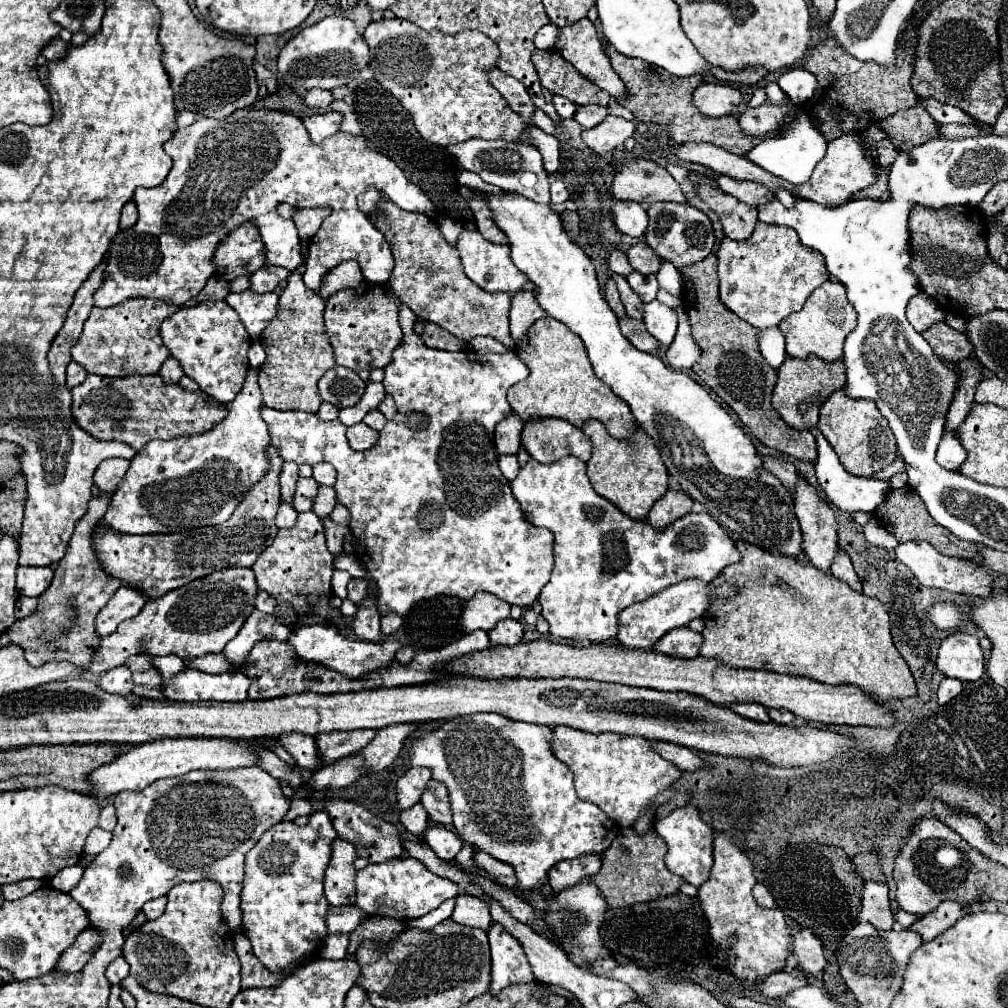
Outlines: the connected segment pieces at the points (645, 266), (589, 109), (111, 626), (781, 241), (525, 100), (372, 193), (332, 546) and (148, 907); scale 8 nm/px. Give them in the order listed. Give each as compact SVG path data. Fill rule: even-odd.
M642 241L632 245L626 255L628 255L630 265L640 273L658 273L658 269L660 269L660 259Z
M582 105L576 109L574 119L582 125L582 129L592 129L596 123L604 121L608 115L608 107L598 107L598 105Z
M120 587L112 595L112 599L100 609L100 613L96 617L96 633L98 635L114 633L122 621L136 617L140 613L140 609L144 607L144 603L146 603L146 599L142 599L142 595L138 595L138 591Z
M756 223L748 243L722 239L718 249L718 279L722 303L750 325L768 329L798 311L808 295L828 279L828 271L822 255L804 247L794 229Z
M496 67L494 71L490 71L490 83L500 91L500 95L506 99L506 103L510 105L510 109L512 109L514 113L518 113L520 117L524 117L526 121L532 119L532 115L534 115L534 111L536 111L536 109L534 109L534 103L532 103L532 99L530 99L530 95L528 95L526 87L524 87L518 79L502 73L502 71Z
M370 187L364 195L358 195L358 209L360 209L362 213L370 215L370 213L374 211L376 203L378 203L382 197L384 197L384 195L382 195L380 191L376 191L374 187Z
M324 517L324 519L322 519L322 525L324 525L326 543L328 543L328 549L332 551L332 555L342 553L342 543L344 543L346 533L350 533L350 529L348 529L346 525L334 523L330 517Z
M158 897L154 901L148 901L142 911L152 921L152 919L158 919L164 913L164 907L166 907L166 897Z

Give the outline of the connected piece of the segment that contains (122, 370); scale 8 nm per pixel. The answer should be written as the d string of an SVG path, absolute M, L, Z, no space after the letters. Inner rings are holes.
M130 299L120 305L98 309L94 307L84 323L84 331L72 347L72 359L88 373L102 377L128 377L128 375L156 375L162 363L170 357L160 337L160 325L166 317L176 313L178 307L162 303L160 299Z

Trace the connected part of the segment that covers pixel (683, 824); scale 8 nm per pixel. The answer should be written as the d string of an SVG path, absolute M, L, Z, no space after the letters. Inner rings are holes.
M694 805L680 807L672 811L666 819L658 821L654 829L668 845L668 853L664 857L666 867L674 875L682 877L686 883L700 887L710 877L710 869L712 869L712 829L700 819L700 811Z

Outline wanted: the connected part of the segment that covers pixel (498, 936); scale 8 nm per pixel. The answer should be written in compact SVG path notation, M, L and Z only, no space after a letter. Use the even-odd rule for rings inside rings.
M490 927L488 929L490 939L490 953L492 953L492 981L490 981L490 995L498 995L504 987L520 985L520 983L532 983L532 967L526 959L526 953L522 947L518 947L518 941L512 939L512 935L506 935L502 927Z

